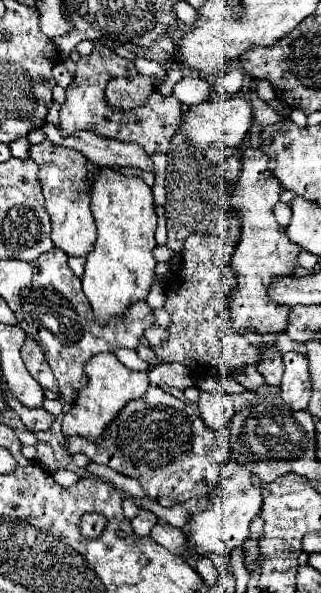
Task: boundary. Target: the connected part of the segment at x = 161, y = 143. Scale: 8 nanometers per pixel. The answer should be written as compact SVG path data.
M100 46L100 48L94 48L92 54L82 56L76 62L76 66L78 68L76 68L72 86L66 88L66 100L60 108L60 126L64 130L64 136L76 130L92 130L94 134L100 134L106 138L116 138L122 142L136 142L148 154L168 152L168 142L174 130L178 128L178 120L180 120L180 102L174 96L162 96L158 90L154 90L144 106L118 112L106 104L104 90L112 78L120 78L120 76L134 78L138 74L134 62L118 56L114 50L106 46Z

